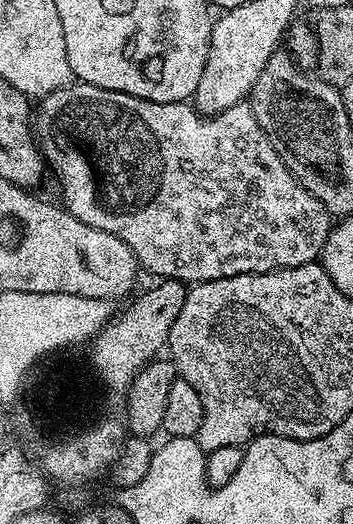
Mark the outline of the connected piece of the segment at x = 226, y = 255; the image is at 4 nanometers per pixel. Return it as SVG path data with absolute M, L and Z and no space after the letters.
M81 82L71 83L69 86L50 92L47 96L41 97L36 104L36 115L32 120L32 127L36 133L36 143L42 153L42 159L45 167L54 171L56 179L62 183L62 200L68 211L76 218L80 218L80 222L84 222L93 228L102 228L108 234L112 234L116 238L120 238L120 242L124 242L131 250L134 257L138 260L139 265L143 269L146 268L154 275L154 278L165 278L168 280L180 280L187 285L203 284L206 280L219 280L220 278L232 278L240 274L256 274L257 272L274 272L277 268L295 268L296 266L304 266L305 264L315 263L321 257L322 248L326 245L326 240L330 236L332 227L332 213L321 204L316 198L312 198L312 194L308 194L308 190L304 190L304 186L298 184L298 179L294 177L294 173L288 170L288 166L280 158L280 154L276 154L276 150L272 146L272 142L268 138L268 134L264 134L264 130L260 126L260 122L256 122L256 114L250 109L249 103L243 102L232 106L223 112L217 112L214 116L203 116L193 103L183 102L181 104L161 104L160 102L152 102L144 98L136 98L132 94L124 94L116 90L104 90L100 86L92 86L91 84L83 84Z

